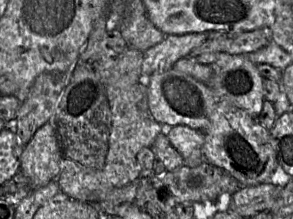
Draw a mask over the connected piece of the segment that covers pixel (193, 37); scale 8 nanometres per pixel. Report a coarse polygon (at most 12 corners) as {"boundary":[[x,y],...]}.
{"boundary":[[207,33],[165,35],[143,53],[140,83],[173,68]]}

